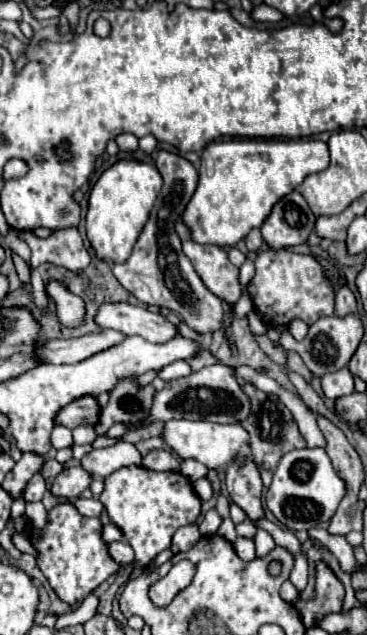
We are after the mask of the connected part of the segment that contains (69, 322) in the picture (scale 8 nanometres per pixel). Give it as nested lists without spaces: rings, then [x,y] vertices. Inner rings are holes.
[[[61,280],[47,282],[47,294],[55,302],[57,318],[67,328],[79,328],[85,322],[85,302],[81,296],[73,294]]]

